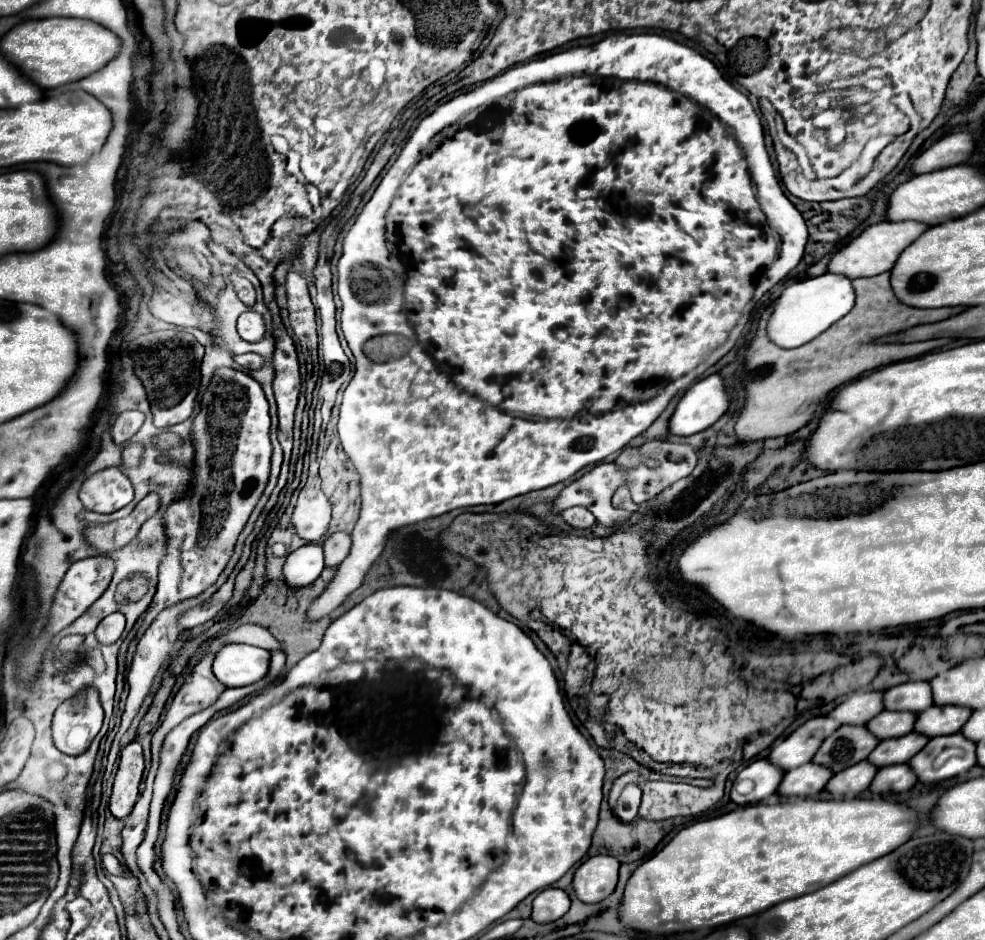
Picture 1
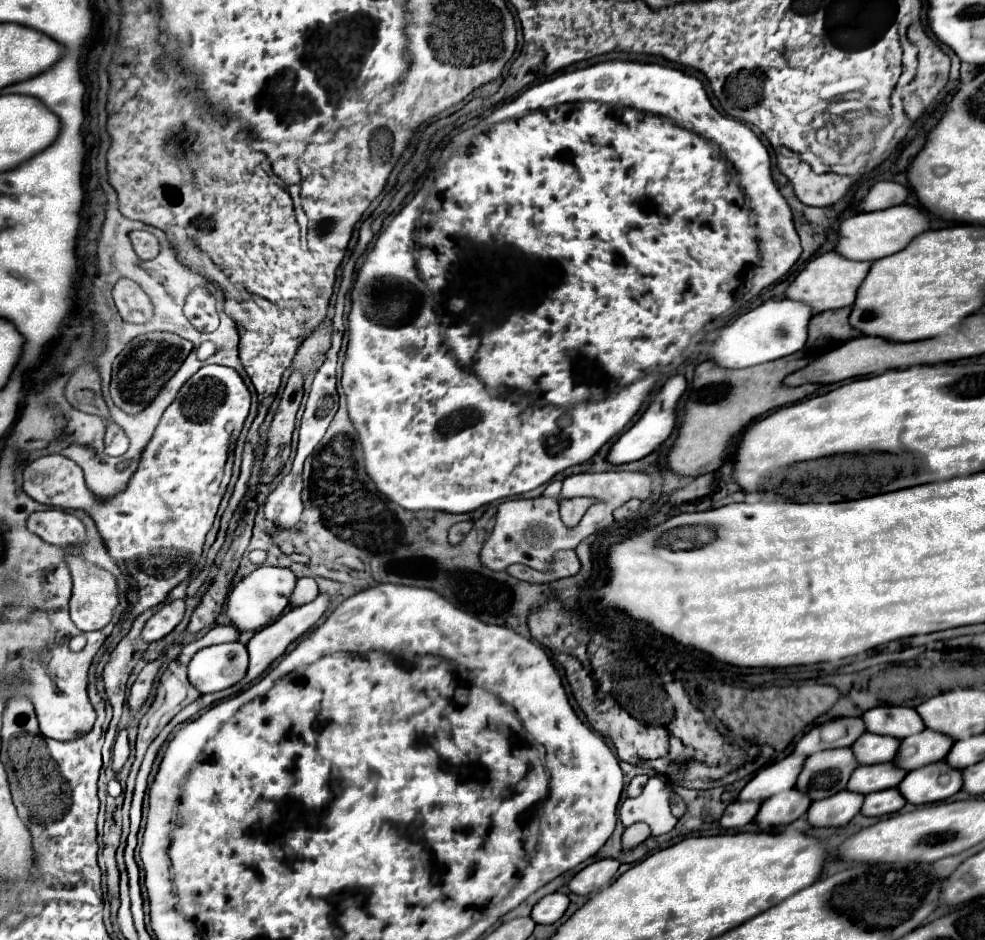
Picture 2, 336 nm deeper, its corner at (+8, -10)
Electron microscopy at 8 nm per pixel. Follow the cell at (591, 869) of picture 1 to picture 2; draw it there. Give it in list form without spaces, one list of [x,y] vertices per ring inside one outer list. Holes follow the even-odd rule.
[[[604,858],[604,860],[596,860],[592,864],[588,864],[586,868],[582,868],[568,884],[568,888],[574,892],[574,894],[582,894],[582,896],[588,896],[588,894],[594,894],[598,892],[600,888],[606,888],[616,870],[618,870],[620,862],[618,860],[612,860],[612,858]]]

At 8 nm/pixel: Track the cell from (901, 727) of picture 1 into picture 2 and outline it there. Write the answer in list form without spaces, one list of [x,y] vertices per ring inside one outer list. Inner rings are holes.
[[[864,732],[850,748],[860,764],[880,764],[880,762],[892,762],[898,746],[900,742],[892,736]]]

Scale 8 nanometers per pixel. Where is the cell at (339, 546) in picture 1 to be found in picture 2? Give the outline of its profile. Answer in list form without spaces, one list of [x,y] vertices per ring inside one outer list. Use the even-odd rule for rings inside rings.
[[[300,578],[296,582],[296,588],[292,592],[292,598],[290,598],[290,606],[296,608],[300,604],[308,604],[312,602],[314,598],[318,596],[318,584],[314,578]]]

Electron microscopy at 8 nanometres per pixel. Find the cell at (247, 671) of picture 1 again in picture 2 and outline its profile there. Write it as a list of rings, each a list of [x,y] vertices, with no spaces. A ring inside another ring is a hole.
[[[226,642],[202,648],[188,664],[190,684],[200,692],[220,692],[246,676],[248,652],[242,642]]]

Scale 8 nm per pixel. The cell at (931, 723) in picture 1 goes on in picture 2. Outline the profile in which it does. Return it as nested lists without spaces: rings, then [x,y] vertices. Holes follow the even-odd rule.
[[[924,730],[914,738],[901,740],[897,755],[893,760],[902,770],[916,770],[920,766],[928,766],[932,762],[940,762],[952,748],[952,740],[940,732]]]

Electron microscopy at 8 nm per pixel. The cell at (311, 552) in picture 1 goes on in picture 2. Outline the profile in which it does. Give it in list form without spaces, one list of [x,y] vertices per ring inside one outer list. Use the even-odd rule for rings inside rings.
[[[258,566],[254,572],[244,576],[240,582],[232,586],[232,592],[228,596],[226,604],[226,616],[230,618],[230,624],[238,630],[252,630],[266,626],[270,620],[282,614],[282,610],[288,606],[290,594],[296,586],[296,576],[288,568],[276,568],[276,566]]]

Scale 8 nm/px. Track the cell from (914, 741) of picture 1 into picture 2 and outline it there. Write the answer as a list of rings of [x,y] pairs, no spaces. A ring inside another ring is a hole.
[[[892,762],[886,764],[872,764],[872,766],[858,766],[848,780],[848,790],[858,794],[870,794],[878,790],[896,788],[904,780],[906,772],[896,768]]]

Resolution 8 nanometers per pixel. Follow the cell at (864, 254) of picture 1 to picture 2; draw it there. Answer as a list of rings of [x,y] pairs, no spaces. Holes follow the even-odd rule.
[[[826,252],[806,264],[806,268],[794,278],[794,282],[786,288],[784,296],[792,298],[796,302],[808,302],[812,306],[814,314],[820,314],[824,310],[836,310],[852,306],[856,300],[856,290],[862,284],[870,270],[870,262],[854,262],[846,260],[836,252]]]

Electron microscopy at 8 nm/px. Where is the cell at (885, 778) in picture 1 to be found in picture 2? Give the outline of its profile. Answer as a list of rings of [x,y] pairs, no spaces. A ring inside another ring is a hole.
[[[880,790],[876,794],[866,794],[860,808],[862,816],[884,816],[898,812],[906,804],[904,796],[898,790]]]

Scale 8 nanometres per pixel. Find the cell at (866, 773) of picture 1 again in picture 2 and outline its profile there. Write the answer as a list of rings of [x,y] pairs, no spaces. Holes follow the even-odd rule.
[[[842,790],[840,794],[834,794],[832,798],[812,802],[806,812],[806,820],[814,828],[844,826],[860,812],[862,800],[864,800],[862,794]]]

